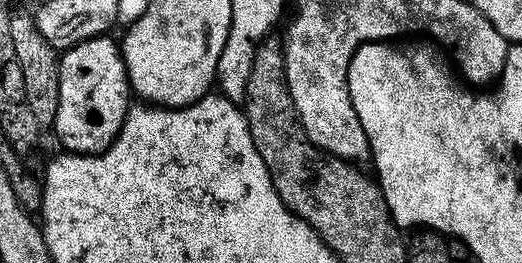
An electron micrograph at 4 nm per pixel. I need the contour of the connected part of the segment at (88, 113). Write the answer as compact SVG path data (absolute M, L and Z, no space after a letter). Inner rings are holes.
M109 35L93 36L80 42L74 48L67 48L58 61L58 85L60 86L60 106L52 125L58 131L58 140L65 151L79 156L96 156L113 144L126 121L126 113L132 104L130 81L126 79L126 64L122 60L122 50L117 43L110 41Z

